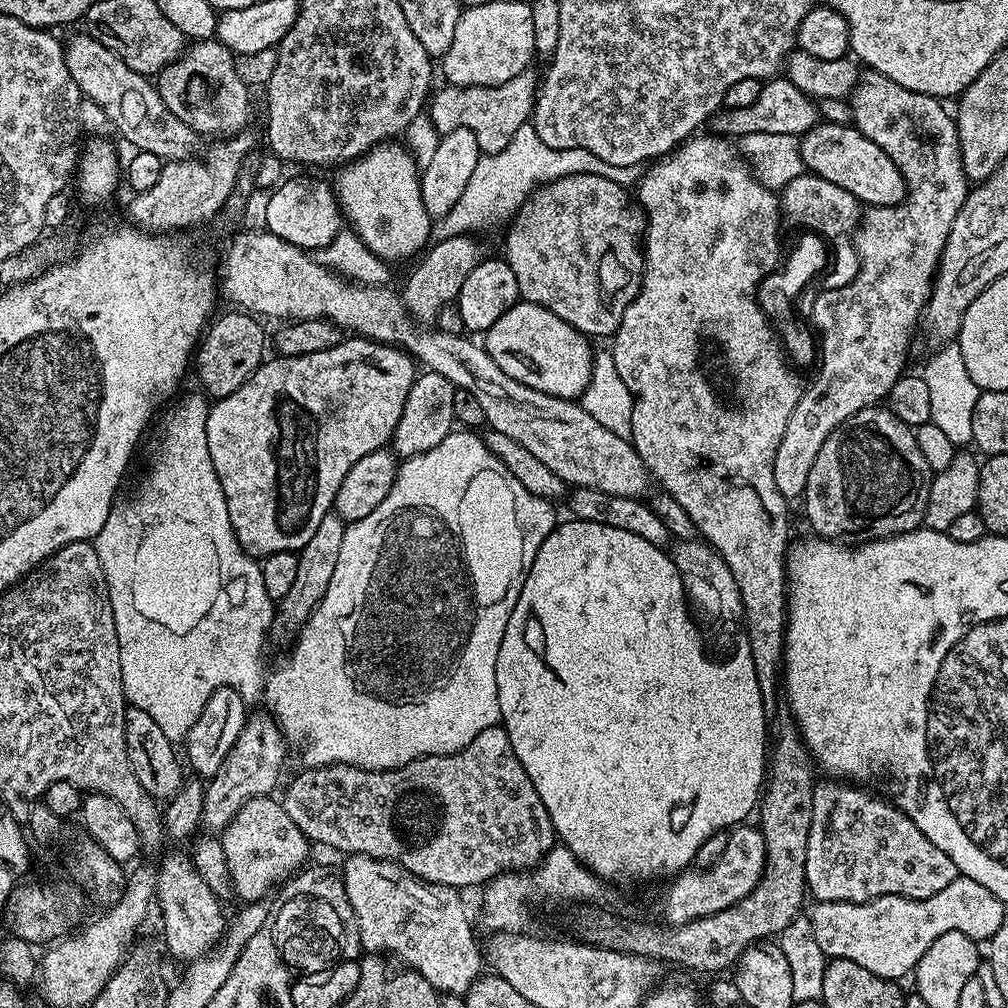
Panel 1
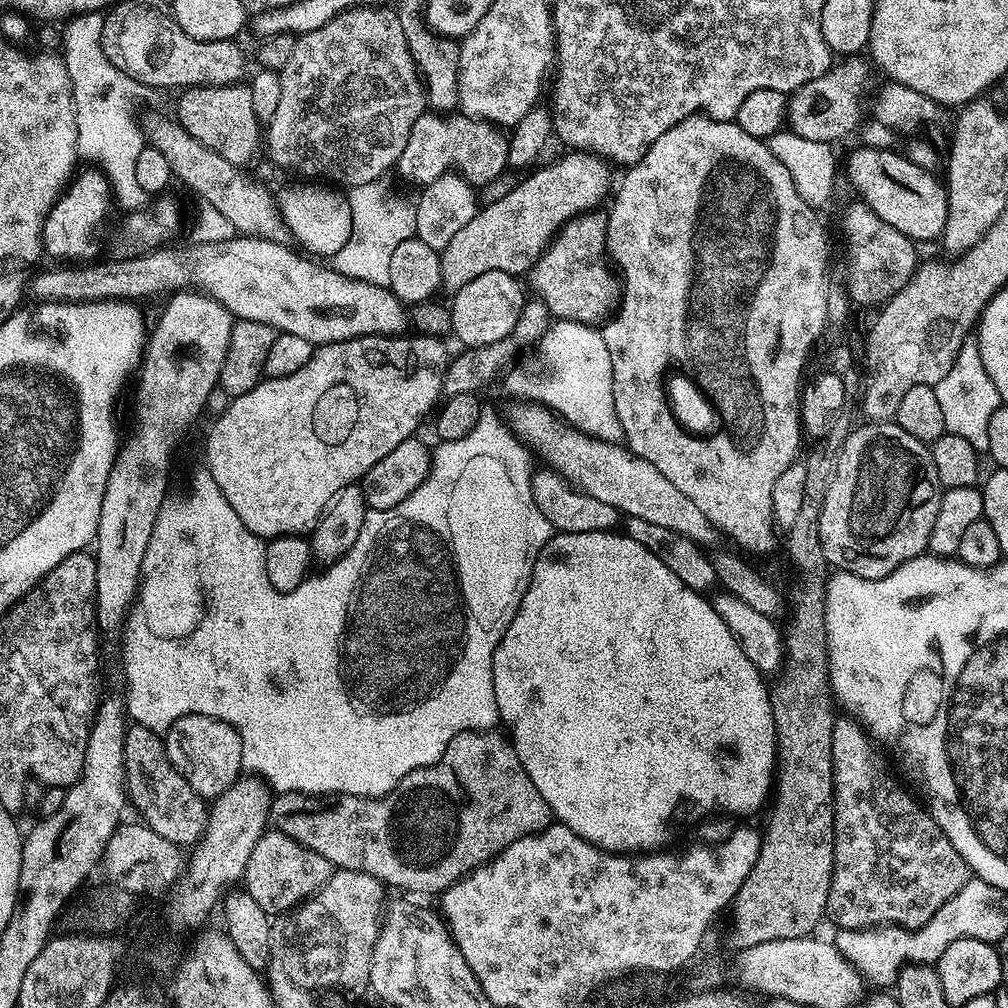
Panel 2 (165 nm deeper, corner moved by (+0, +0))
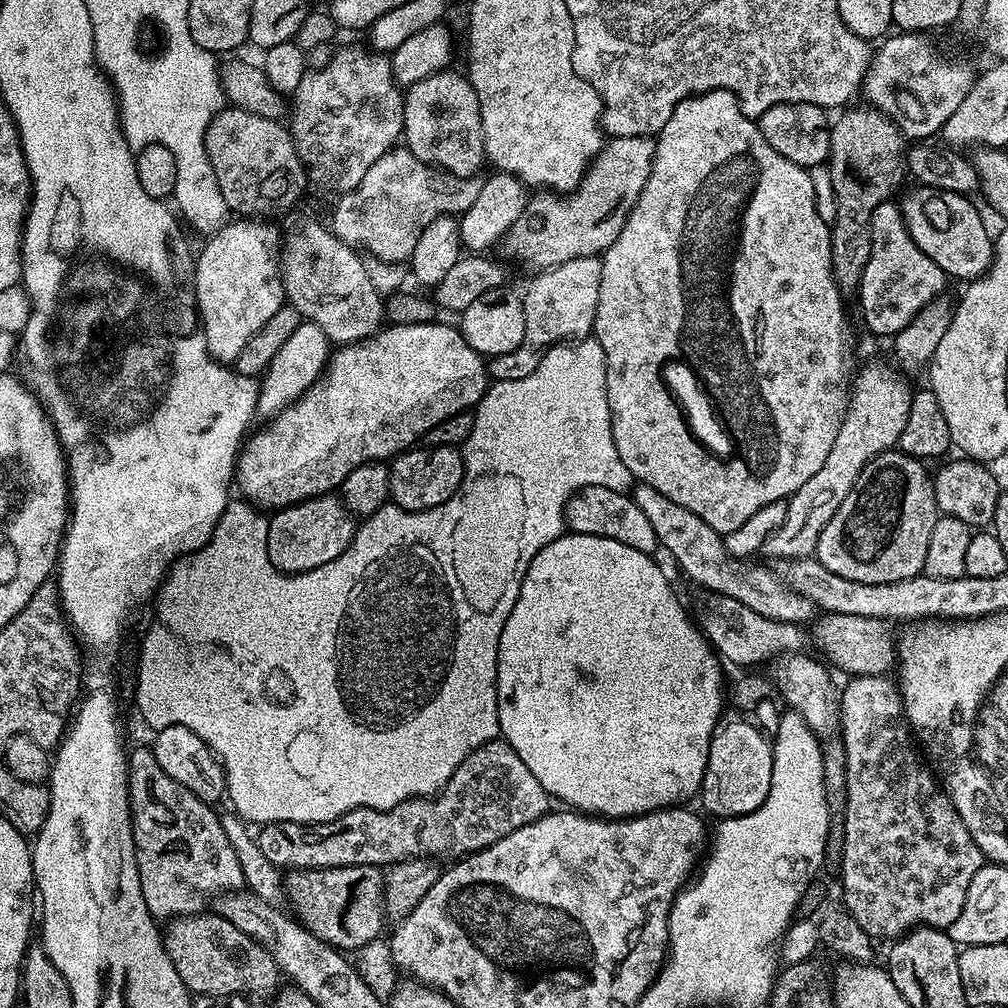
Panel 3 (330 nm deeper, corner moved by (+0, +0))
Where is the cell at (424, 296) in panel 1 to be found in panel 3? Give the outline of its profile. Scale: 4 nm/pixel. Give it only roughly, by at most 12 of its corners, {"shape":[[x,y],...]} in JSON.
{"shape":[[614,136],[573,192],[540,190],[502,239],[533,270],[599,257],[650,178]]}

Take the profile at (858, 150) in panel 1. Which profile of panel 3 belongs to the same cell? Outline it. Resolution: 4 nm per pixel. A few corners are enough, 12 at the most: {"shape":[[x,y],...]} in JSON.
{"shape":[[912,186],[898,200],[910,238],[963,282],[994,240],[967,195]]}

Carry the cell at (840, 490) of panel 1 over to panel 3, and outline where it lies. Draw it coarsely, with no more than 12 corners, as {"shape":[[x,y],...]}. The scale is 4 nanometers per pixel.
{"shape":[[899,450],[858,474],[818,538],[842,578],[921,575],[933,477]]}

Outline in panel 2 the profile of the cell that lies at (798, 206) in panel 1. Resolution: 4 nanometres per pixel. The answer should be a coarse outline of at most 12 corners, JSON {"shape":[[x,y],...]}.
{"shape":[[848,210],[846,287],[876,310],[917,275],[917,245]]}

